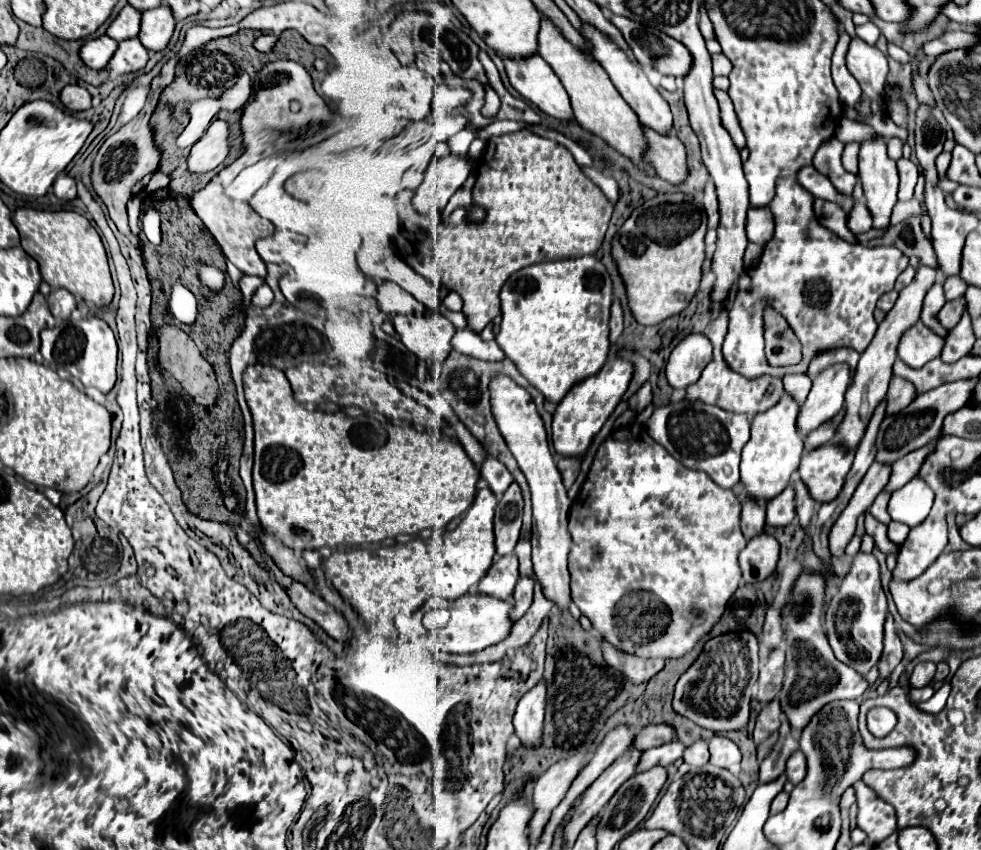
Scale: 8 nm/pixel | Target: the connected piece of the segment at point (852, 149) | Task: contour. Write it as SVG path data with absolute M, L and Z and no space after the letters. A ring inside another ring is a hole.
M848 143L845 145L842 154L842 164L846 171L850 173L858 173L858 143Z

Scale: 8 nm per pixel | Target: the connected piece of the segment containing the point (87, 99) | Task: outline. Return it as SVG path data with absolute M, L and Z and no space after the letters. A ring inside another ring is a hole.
M66 85L66 87L62 89L62 93L60 93L60 99L62 99L62 103L64 103L70 111L74 111L74 113L92 107L92 97L90 97L90 93L88 93L84 87L80 87L80 85Z

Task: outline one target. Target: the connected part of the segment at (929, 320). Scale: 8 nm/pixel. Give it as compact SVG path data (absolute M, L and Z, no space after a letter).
M938 279L938 281L934 283L934 287L928 291L928 295L926 295L926 299L924 299L924 307L922 307L922 323L924 323L926 327L930 327L932 331L936 331L940 337L946 337L946 335L948 335L948 329L944 329L944 327L938 323L938 319L936 319L940 307L944 307L944 301L946 301L942 283L944 283L944 281Z

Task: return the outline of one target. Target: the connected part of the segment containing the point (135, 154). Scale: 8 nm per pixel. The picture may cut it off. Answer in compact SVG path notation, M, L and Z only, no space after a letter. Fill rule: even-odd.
M164 69L160 71L158 77L152 79L152 89L150 89L150 95L146 99L146 105L144 109L132 119L128 121L120 131L116 131L114 135L110 135L104 145L98 149L96 157L94 157L94 163L92 163L92 187L96 191L96 195L104 201L106 209L108 209L108 215L110 219L114 221L114 225L118 227L118 231L122 235L130 235L130 229L128 229L128 215L126 215L126 201L132 199L134 191L142 191L144 183L148 181L148 185L144 187L146 193L154 193L160 189L167 188L170 182L170 176L158 171L158 163L160 163L160 151L158 147L154 145L154 133L152 133L152 127L150 127L150 115L152 111L156 109L156 103L158 103L158 97L162 93L162 89L170 83L168 81L170 75L164 73Z

